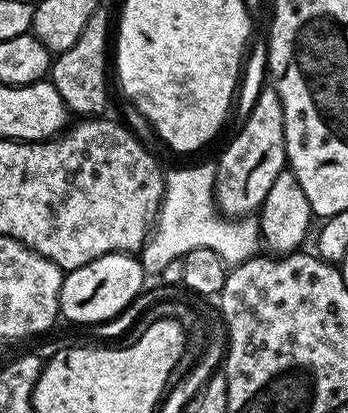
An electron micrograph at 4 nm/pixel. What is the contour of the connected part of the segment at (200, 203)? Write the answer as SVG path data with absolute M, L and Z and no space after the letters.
M210 162L200 163L197 167L180 167L177 171L168 171L164 176L164 196L160 199L160 212L149 234L148 240L138 252L138 258L145 276L160 277L170 261L183 259L190 249L214 249L226 265L244 263L261 250L260 225L252 217L225 217L216 206L216 169Z

